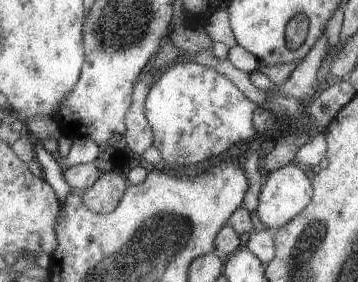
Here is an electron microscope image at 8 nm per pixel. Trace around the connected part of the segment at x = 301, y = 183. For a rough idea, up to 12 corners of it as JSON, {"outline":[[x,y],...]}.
{"outline":[[297,164],[271,172],[257,210],[282,229],[313,202]]}

